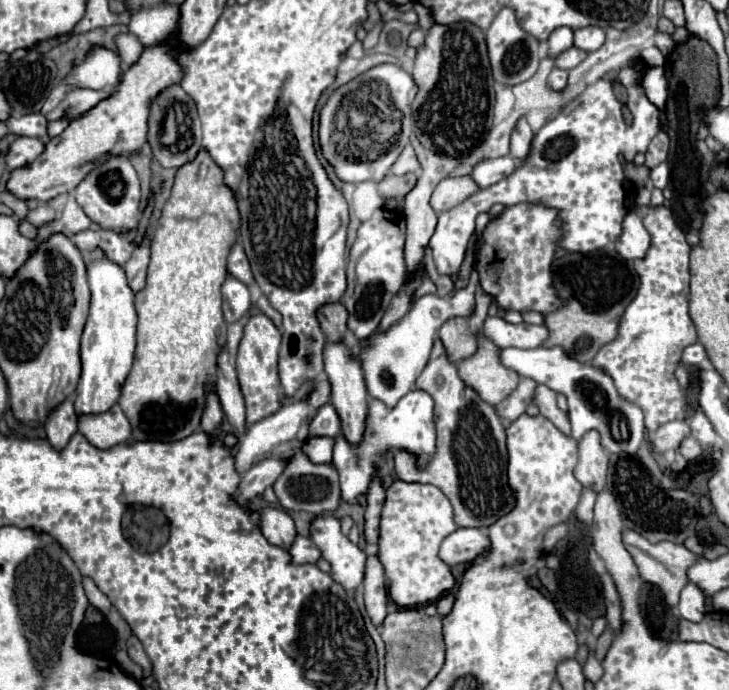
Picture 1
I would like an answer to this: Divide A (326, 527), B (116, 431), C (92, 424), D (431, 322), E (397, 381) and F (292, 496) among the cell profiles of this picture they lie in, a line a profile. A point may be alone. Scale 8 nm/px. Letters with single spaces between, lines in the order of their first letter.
A
B C
D E
F

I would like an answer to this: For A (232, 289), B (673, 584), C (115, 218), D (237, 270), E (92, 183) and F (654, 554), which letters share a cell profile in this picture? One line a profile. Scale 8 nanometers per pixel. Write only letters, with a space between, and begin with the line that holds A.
A
B F
C E
D

